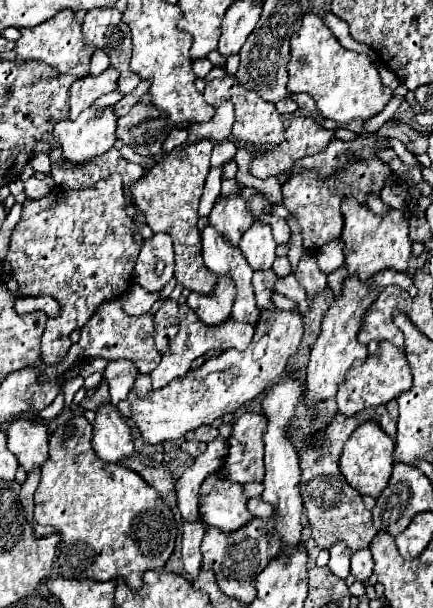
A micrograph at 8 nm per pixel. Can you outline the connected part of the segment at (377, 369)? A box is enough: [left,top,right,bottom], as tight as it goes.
[336,340,412,416]

